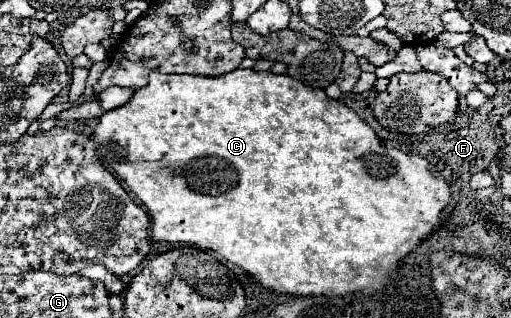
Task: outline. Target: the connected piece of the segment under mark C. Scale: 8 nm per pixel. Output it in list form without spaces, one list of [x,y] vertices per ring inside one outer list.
[[[151,70],[149,74],[149,84],[143,86],[143,88],[137,88],[131,96],[131,100],[115,110],[109,110],[105,112],[103,116],[99,116],[99,122],[93,130],[93,138],[95,142],[99,144],[99,150],[101,150],[101,158],[105,160],[105,164],[131,188],[131,192],[135,192],[135,196],[147,206],[147,212],[151,216],[151,238],[153,240],[163,240],[163,242],[181,242],[181,244],[191,244],[191,246],[197,246],[201,250],[215,250],[217,254],[221,254],[225,260],[229,260],[231,264],[243,268],[247,274],[251,274],[253,278],[257,278],[265,288],[273,290],[273,292],[287,292],[287,294],[299,294],[299,296],[343,296],[347,292],[359,292],[359,290],[367,290],[367,292],[377,292],[385,286],[387,278],[393,274],[393,270],[397,268],[397,264],[411,252],[411,248],[431,232],[431,228],[437,224],[439,216],[441,216],[441,210],[447,206],[449,202],[449,196],[451,196],[451,190],[449,186],[445,184],[443,176],[439,174],[439,170],[435,170],[429,160],[417,156],[415,152],[403,152],[399,148],[387,148],[381,140],[377,140],[377,134],[373,132],[373,128],[363,122],[349,106],[345,106],[343,102],[339,100],[333,100],[329,98],[323,90],[313,90],[305,84],[301,84],[299,80],[287,76],[287,74],[273,74],[273,72],[257,72],[257,70],[233,70],[231,74],[223,74],[223,76],[189,76],[189,74],[161,74],[159,70]]]

